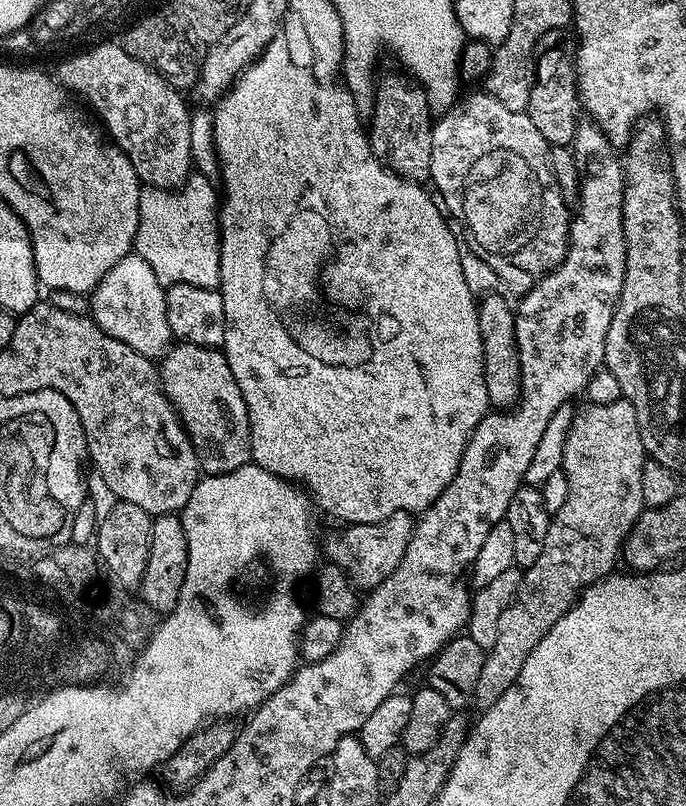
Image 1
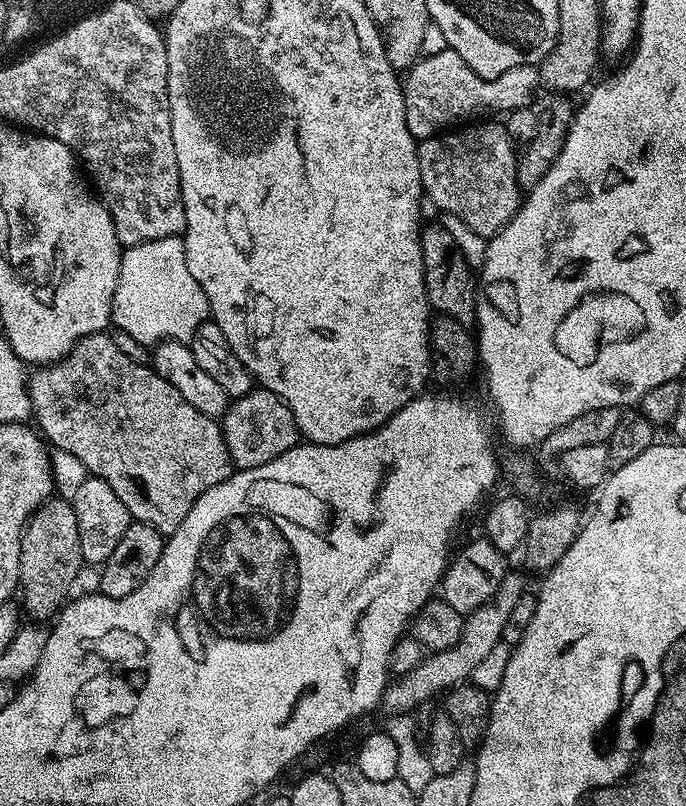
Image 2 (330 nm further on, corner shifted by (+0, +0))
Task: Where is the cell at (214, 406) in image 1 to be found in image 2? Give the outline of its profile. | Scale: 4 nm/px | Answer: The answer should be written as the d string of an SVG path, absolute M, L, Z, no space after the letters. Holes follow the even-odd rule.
M259 386L253 387L252 391L244 396L235 397L229 403L222 417L222 427L228 456L237 469L266 466L266 462L286 454L286 450L295 448L301 439L294 422L294 414L285 400Z

